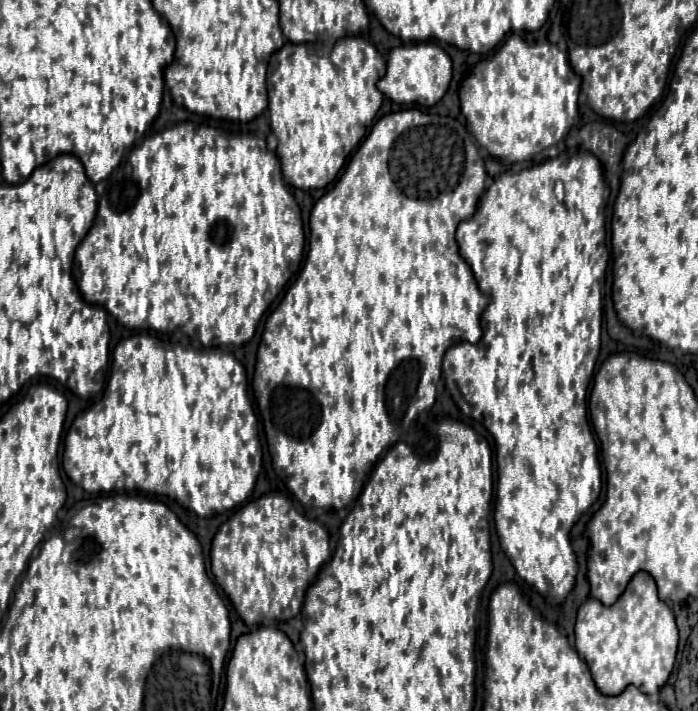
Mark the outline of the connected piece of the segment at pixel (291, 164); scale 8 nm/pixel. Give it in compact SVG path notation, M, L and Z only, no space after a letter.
M343 37L341 41L337 41L333 47L325 47L325 45L293 45L293 43L285 43L283 49L279 49L277 53L271 55L269 65L267 65L267 89L269 89L269 119L271 119L271 131L275 133L279 145L277 145L277 157L281 161L283 167L283 177L291 187L309 191L309 189L323 189L329 183L333 183L341 171L341 167L347 163L349 155L359 147L359 143L363 141L363 137L367 135L367 131L371 129L375 115L381 107L383 95L377 89L379 79L383 79L383 71L385 71L385 61L383 57L377 53L377 49L363 37Z

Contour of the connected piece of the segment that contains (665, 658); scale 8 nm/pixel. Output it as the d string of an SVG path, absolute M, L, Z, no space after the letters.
M643 571L637 573L629 581L625 593L617 599L615 605L605 607L597 599L589 597L577 611L575 647L577 647L579 655L583 655L585 663L589 665L591 675L595 679L595 685L599 687L599 691L603 691L603 695L619 695L629 685L639 687L639 691L643 691L645 695L659 693L661 687L667 683L667 679L673 673L675 655L677 655L677 641L679 641L679 635L677 635L675 615L669 609L669 605L657 597L657 585L651 579L651 575L647 575Z

